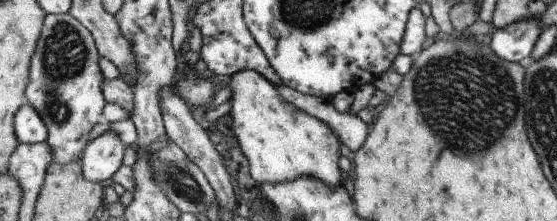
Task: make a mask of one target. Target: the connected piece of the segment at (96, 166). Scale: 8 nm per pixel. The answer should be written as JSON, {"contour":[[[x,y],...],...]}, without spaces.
{"contour":[[[113,130],[104,132],[96,140],[89,142],[79,158],[85,177],[92,182],[106,184],[122,168],[127,145]]]}

